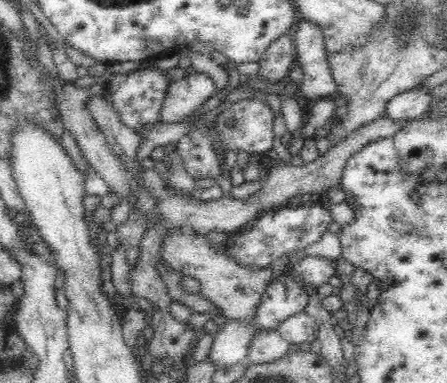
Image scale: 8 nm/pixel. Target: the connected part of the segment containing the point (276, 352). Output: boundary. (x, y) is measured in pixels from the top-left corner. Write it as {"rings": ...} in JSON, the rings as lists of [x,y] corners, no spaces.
{"rings":[[[255,329],[257,333],[251,337],[247,347],[247,365],[264,364],[284,358],[292,350],[292,345],[280,337],[275,329]]]}

